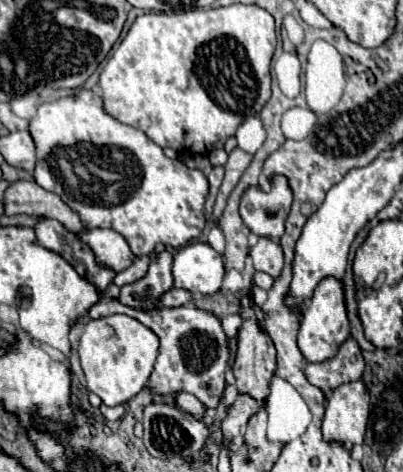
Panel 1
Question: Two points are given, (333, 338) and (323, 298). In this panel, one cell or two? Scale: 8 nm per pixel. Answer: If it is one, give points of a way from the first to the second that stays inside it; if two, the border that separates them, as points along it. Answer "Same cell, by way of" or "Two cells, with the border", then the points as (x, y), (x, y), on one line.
Same cell, by way of (331, 338), (322, 327)

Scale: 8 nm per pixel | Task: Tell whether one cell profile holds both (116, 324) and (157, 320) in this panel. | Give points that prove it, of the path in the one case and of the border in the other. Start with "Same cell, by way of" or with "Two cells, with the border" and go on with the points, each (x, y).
Two cells, with the border (89, 319), (126, 314), (140, 321), (142, 325), (151, 329), (158, 336), (160, 342), (158, 358), (149, 378), (148, 387)

